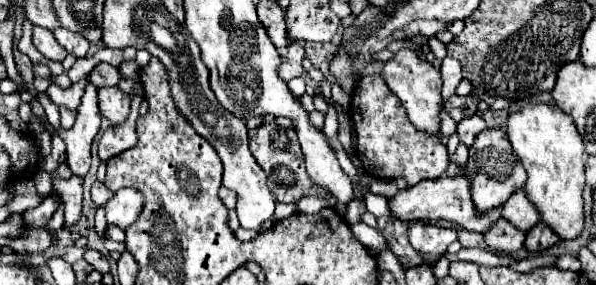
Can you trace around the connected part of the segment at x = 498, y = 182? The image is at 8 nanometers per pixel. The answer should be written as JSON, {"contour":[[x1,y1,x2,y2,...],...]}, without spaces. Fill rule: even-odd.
{"contour":[[488,129,476,137,474,145,470,147,470,157,466,163,466,177,472,183,470,193,472,193,472,201,476,205,478,215,484,215,486,211,492,211,504,205,512,193,520,191,526,185,526,171,520,163,520,157,512,151,506,131]]}

